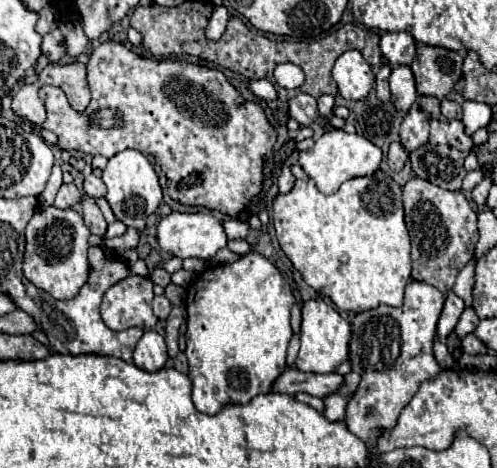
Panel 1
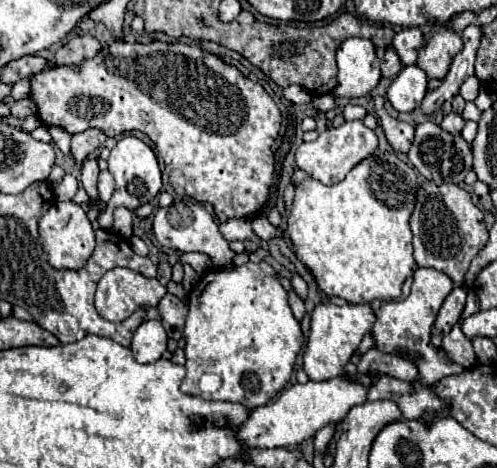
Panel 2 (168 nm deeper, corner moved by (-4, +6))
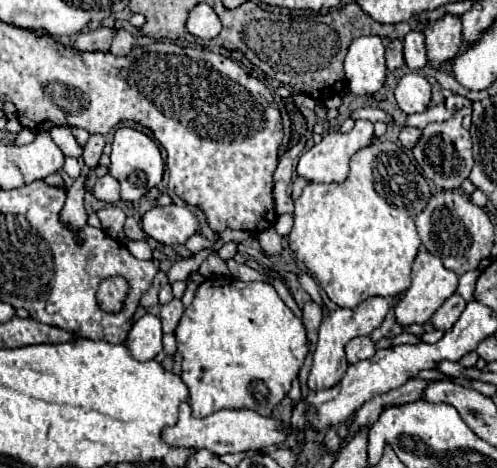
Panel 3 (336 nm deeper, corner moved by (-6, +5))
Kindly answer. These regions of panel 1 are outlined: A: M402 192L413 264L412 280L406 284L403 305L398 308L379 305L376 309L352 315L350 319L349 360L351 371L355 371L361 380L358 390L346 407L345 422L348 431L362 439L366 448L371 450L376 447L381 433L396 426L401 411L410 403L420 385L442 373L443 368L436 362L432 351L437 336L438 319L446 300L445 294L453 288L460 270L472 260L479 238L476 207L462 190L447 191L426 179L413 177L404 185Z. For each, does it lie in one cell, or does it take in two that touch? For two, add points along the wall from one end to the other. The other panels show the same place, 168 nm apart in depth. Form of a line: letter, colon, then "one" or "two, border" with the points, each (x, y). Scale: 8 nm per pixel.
A: two, border (412, 279), (432, 284), (445, 293)

